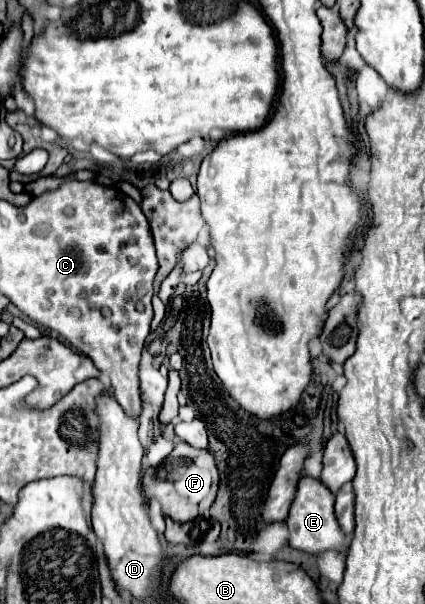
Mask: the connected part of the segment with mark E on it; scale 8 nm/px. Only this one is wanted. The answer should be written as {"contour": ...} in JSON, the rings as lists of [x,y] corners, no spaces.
{"contour":[[[302,476],[298,482],[298,490],[296,490],[296,498],[292,502],[290,514],[288,514],[288,530],[290,530],[290,540],[288,544],[296,550],[304,550],[308,554],[322,554],[328,550],[334,552],[344,552],[346,544],[348,544],[348,536],[342,532],[336,514],[334,514],[334,494],[316,478],[310,476]]]}

